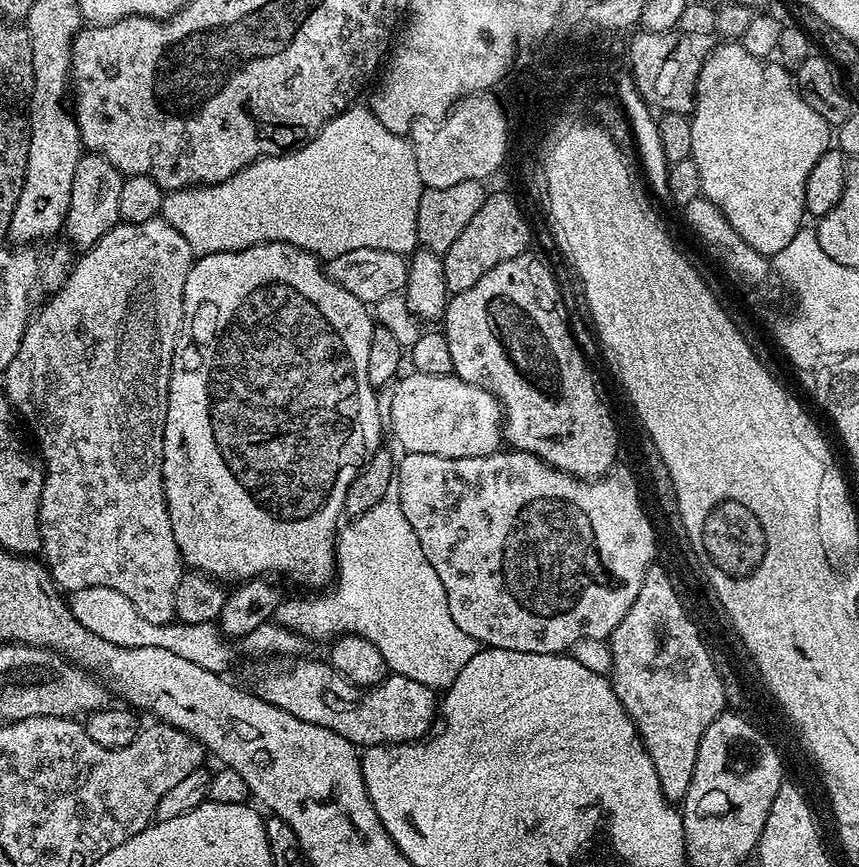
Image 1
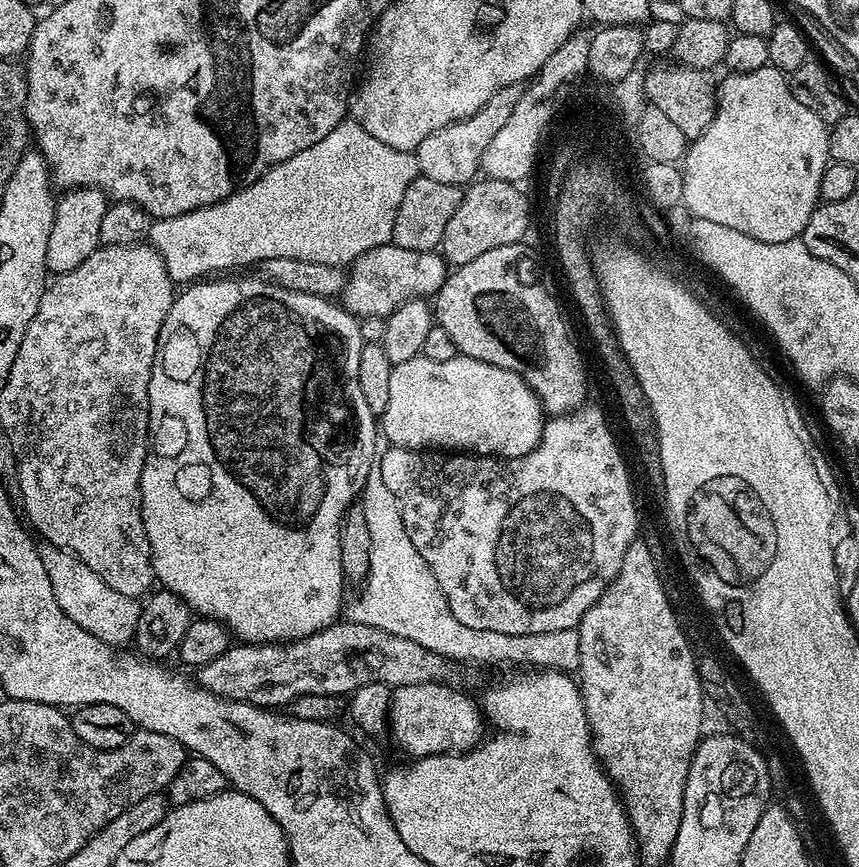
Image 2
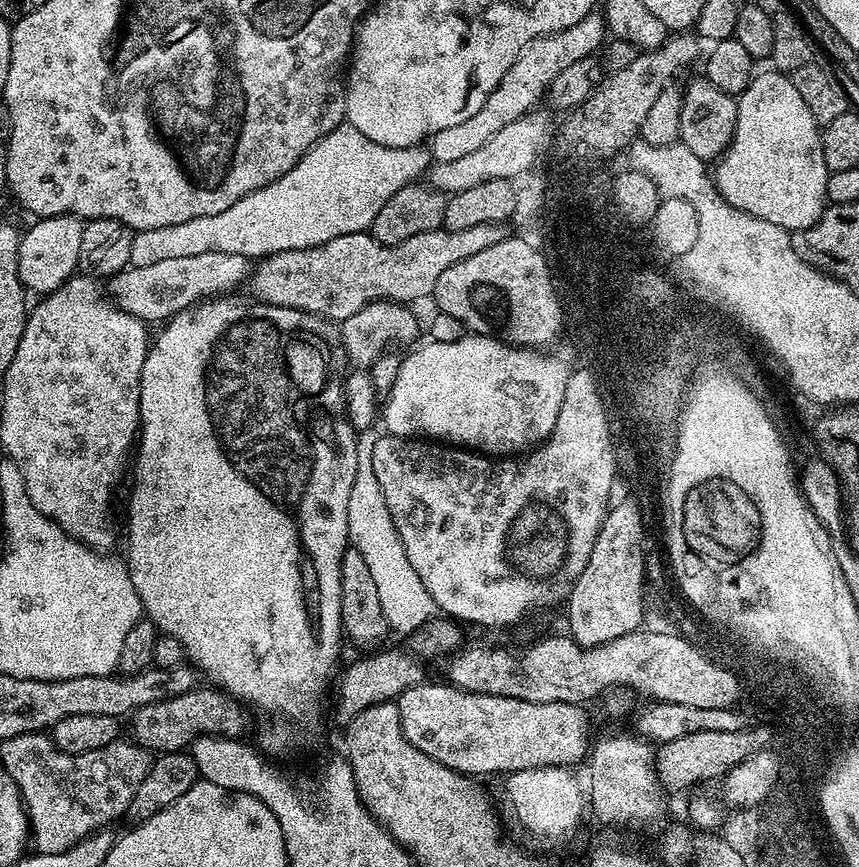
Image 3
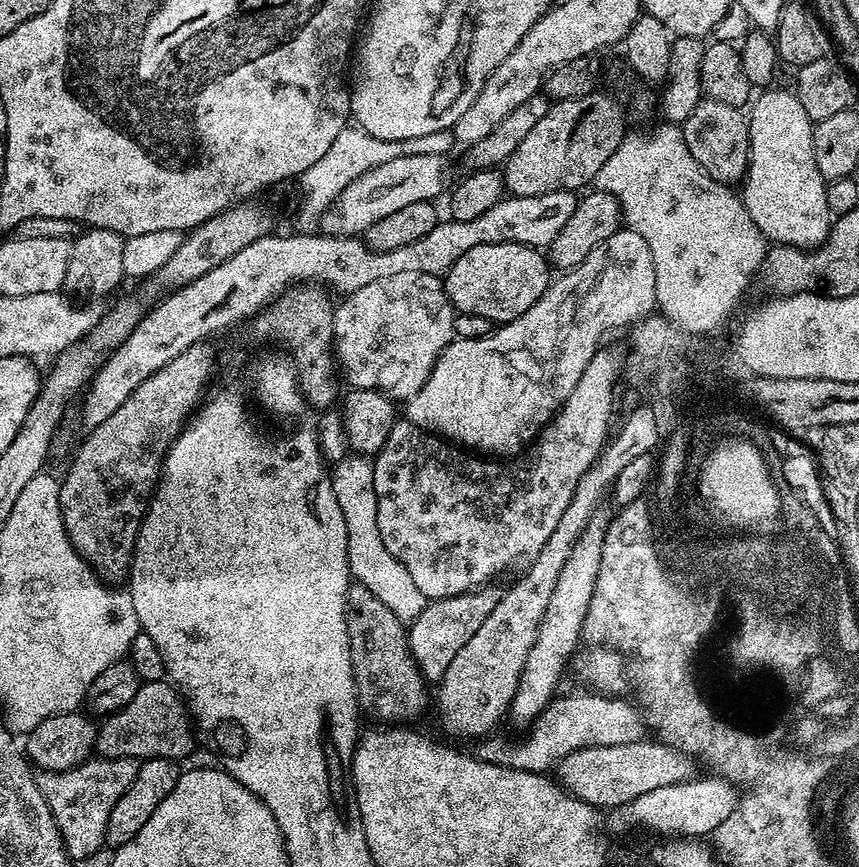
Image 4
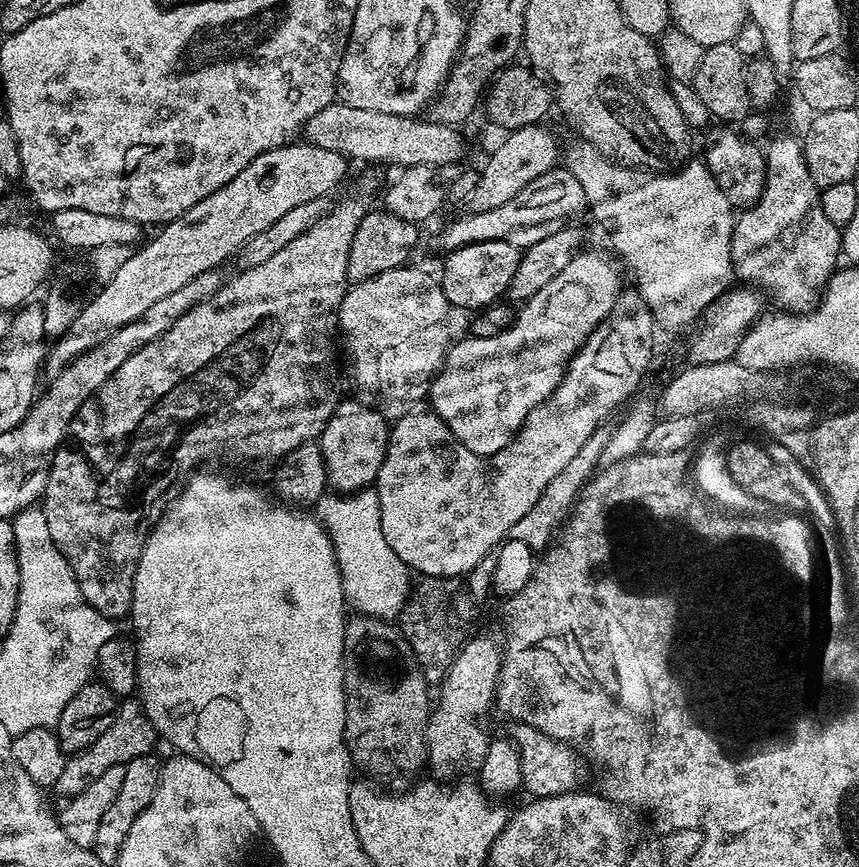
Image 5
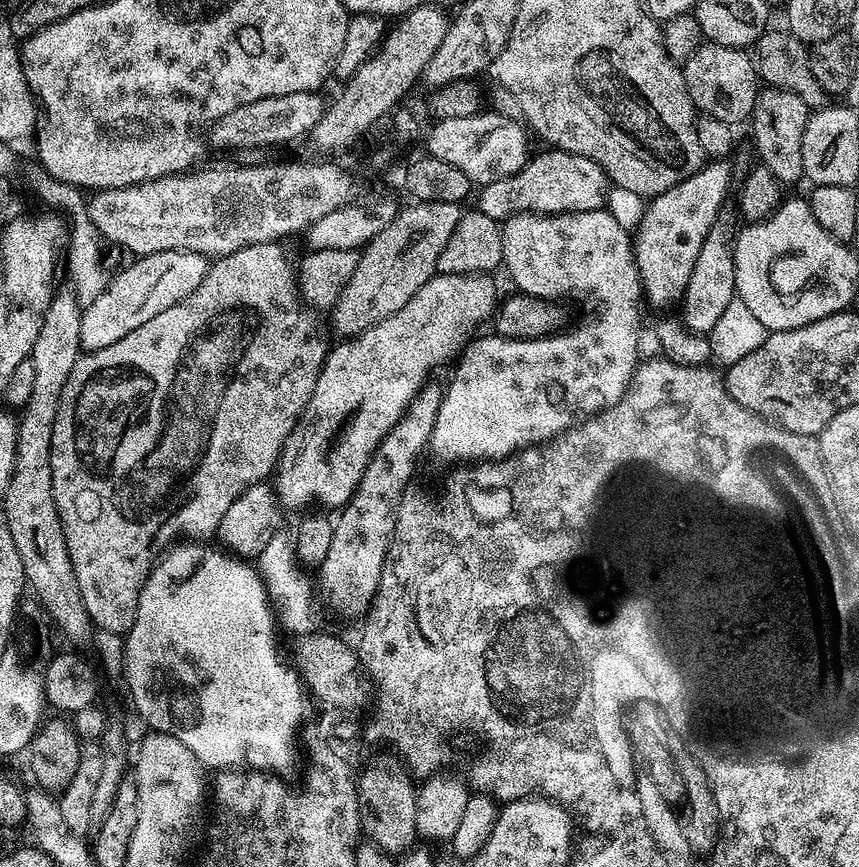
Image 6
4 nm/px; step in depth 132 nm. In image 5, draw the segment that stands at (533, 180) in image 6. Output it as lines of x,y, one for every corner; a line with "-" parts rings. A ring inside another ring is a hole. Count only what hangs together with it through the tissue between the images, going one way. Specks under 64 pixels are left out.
557,166
526,185
510,202
505,202
494,210
461,214
457,220
450,221
437,234
436,244
444,254
462,246
491,240
510,242
515,248
525,250
534,246
536,242
541,242
547,235
554,234
569,222
575,221
575,216
580,211
583,213
585,208
582,186
578,183
578,178
574,178
574,174
570,174
567,168

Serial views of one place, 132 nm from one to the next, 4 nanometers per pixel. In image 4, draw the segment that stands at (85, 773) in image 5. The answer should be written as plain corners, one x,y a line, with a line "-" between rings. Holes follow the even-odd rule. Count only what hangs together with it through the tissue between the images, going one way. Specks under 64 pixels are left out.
167,679
143,681
138,694
134,694
134,698
130,698
130,702
122,706
122,710
111,713
105,720
108,721
104,725
101,723
96,729
97,757
130,758
143,762
157,756
163,760
180,762
198,744
188,705

